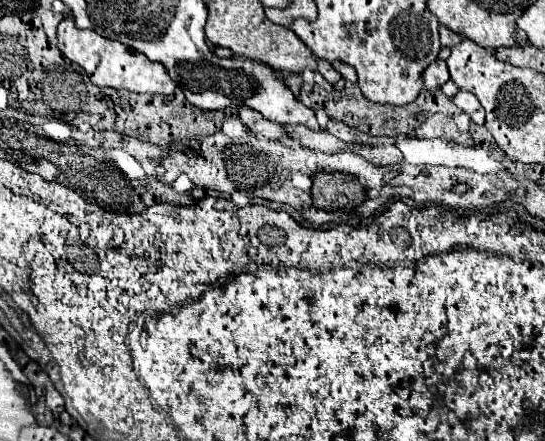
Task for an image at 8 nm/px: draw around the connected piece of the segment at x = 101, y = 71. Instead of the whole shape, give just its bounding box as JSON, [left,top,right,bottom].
[57,16,175,94]

